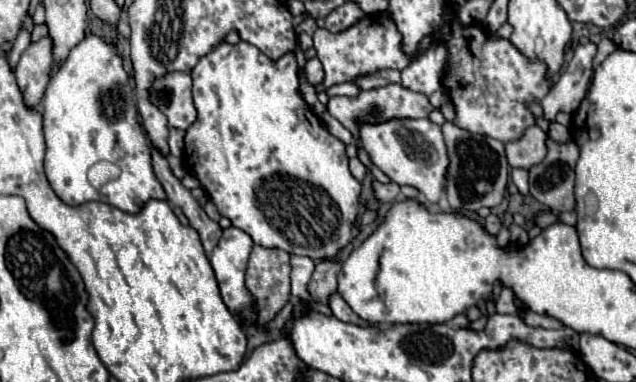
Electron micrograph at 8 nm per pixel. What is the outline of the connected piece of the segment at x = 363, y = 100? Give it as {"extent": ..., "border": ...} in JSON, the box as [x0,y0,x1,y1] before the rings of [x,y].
{"extent":[327,84,433,138],"border":[[[387,84],[383,88],[375,88],[375,90],[363,90],[359,96],[355,98],[347,98],[347,96],[333,96],[327,102],[327,110],[333,118],[337,118],[347,130],[353,132],[353,136],[357,138],[357,126],[361,122],[385,122],[389,118],[427,118],[429,112],[433,110],[433,106],[429,104],[429,98],[425,94],[417,94],[411,92],[407,88],[403,88],[401,84]]]}

